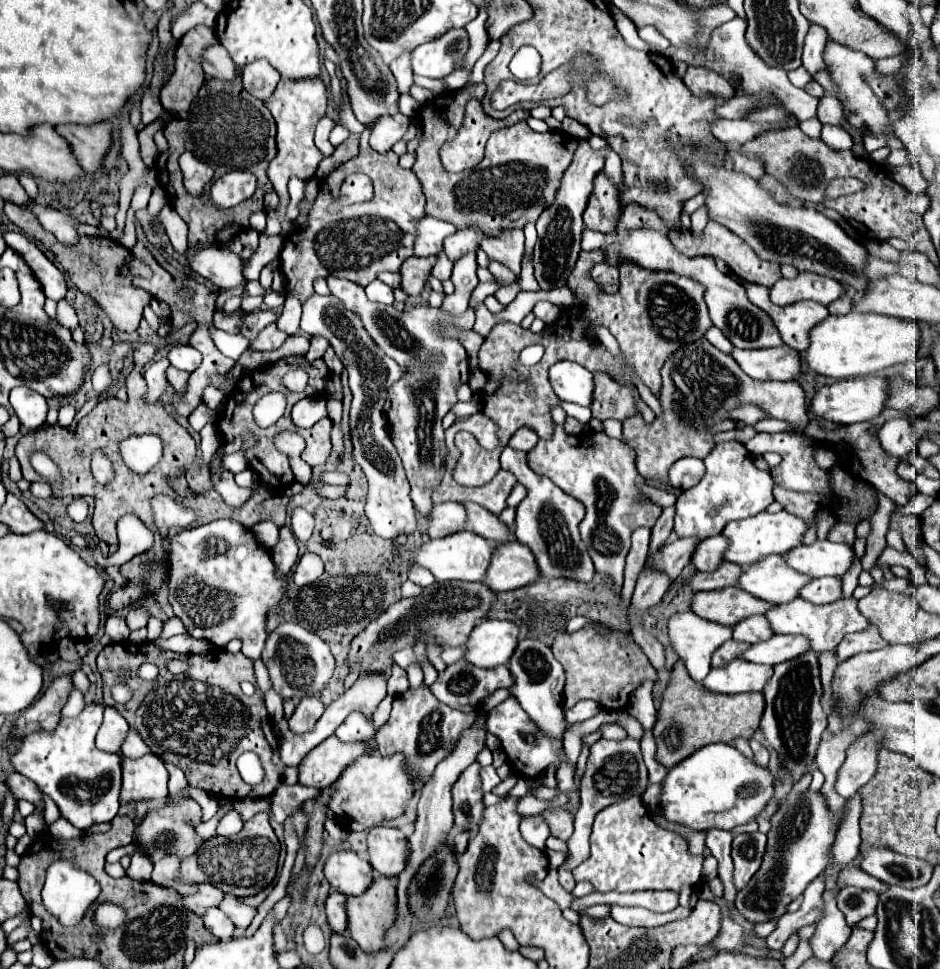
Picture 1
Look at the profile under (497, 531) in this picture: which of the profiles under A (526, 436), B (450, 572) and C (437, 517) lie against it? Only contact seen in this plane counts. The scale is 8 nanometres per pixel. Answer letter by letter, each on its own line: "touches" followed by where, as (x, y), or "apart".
A: apart
B: touches (481, 536)
C: touches (464, 514)

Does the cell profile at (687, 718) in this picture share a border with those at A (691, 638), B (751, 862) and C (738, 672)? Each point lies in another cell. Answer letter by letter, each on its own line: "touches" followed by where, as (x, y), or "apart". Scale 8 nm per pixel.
A: touches (688, 673)
B: apart
C: touches (726, 693)

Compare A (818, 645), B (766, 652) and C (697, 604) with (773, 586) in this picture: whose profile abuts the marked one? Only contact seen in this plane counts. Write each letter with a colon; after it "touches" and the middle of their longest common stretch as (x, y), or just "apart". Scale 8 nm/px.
A: touches (786, 601)
B: apart
C: touches (753, 595)

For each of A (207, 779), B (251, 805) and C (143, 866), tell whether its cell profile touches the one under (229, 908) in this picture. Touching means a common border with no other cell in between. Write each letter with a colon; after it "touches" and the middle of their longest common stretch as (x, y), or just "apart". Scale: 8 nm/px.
A: apart
B: apart
C: apart

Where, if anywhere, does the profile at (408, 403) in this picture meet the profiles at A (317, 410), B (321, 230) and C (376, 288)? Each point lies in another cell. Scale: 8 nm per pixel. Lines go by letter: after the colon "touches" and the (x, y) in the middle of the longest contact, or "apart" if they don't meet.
A: apart
B: touches (346, 279)
C: touches (374, 301)

